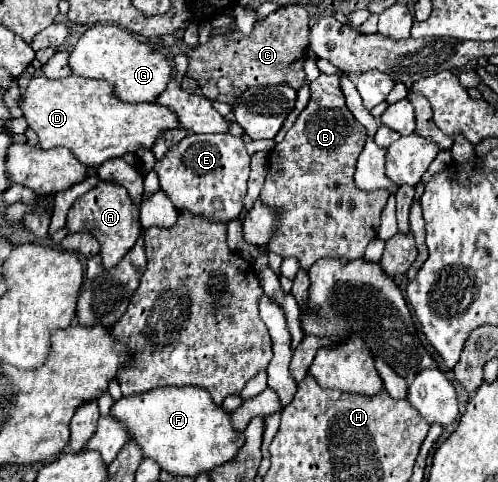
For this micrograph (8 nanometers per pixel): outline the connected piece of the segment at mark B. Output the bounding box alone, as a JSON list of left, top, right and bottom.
[260,74,388,270]

